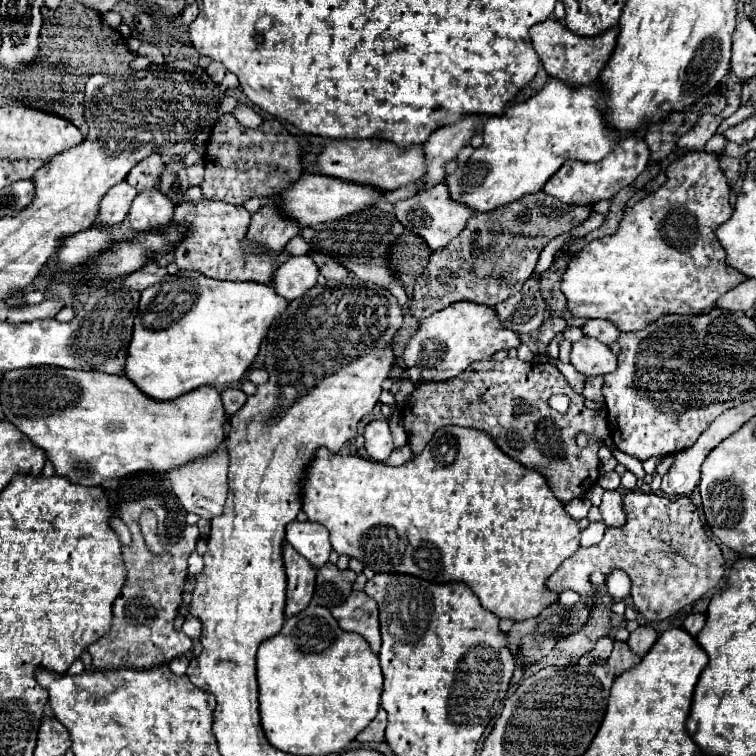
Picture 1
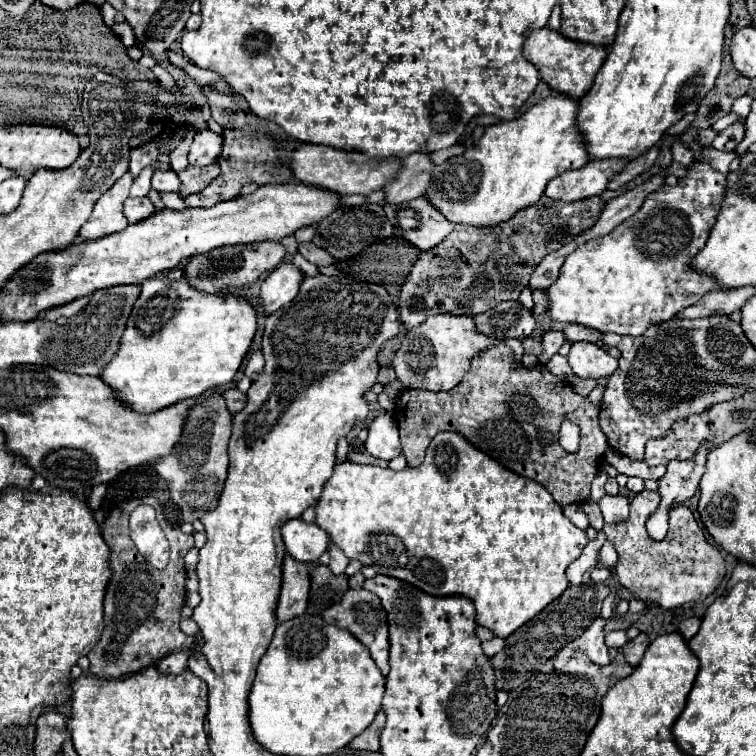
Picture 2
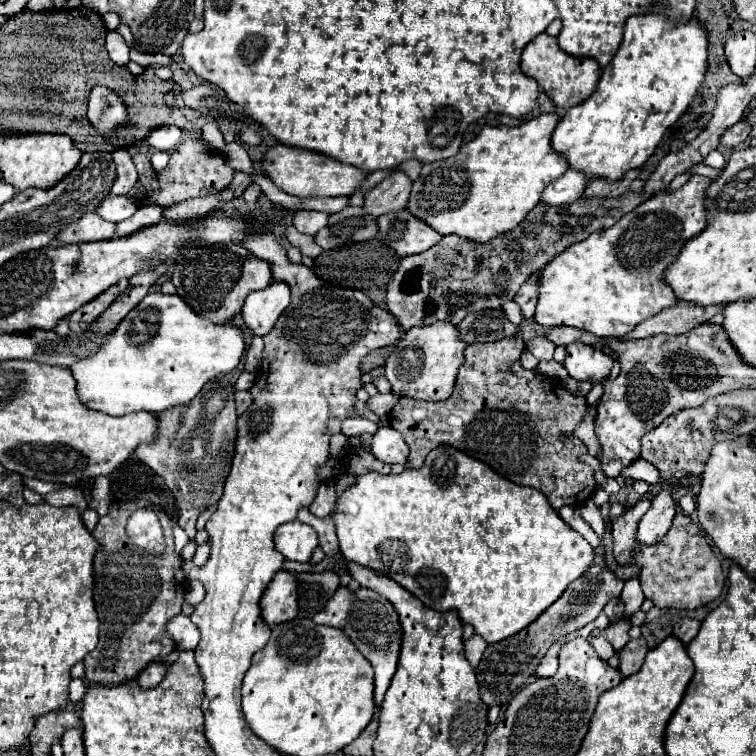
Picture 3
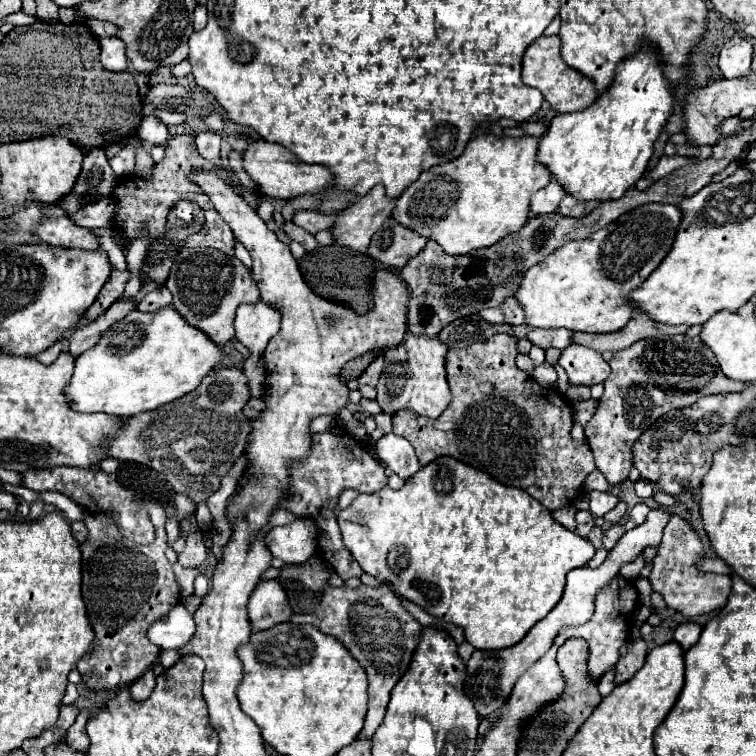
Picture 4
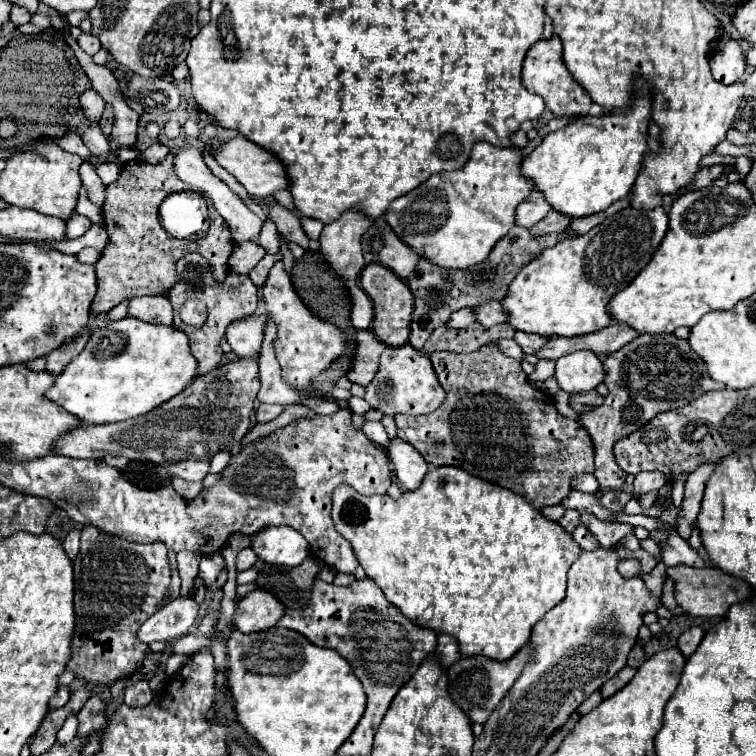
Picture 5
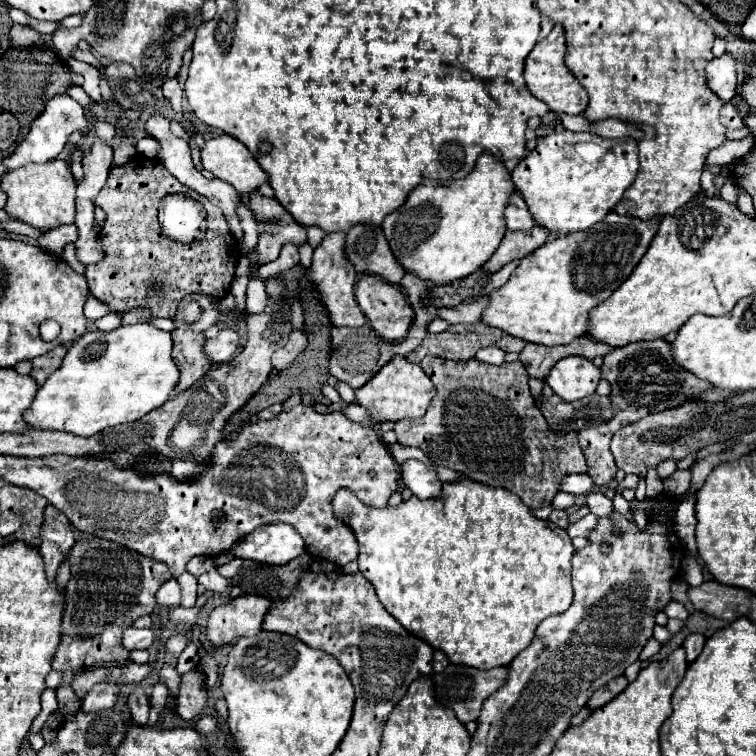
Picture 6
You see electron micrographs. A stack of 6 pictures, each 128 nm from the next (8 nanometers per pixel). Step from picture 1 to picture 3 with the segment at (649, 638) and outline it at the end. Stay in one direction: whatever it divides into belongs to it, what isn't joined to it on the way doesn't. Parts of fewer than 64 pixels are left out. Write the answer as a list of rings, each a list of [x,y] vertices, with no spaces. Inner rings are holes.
[[[642,636],[636,638],[636,640],[630,640],[620,650],[620,672],[622,672],[624,678],[634,674],[642,666],[642,662],[646,658],[646,652],[648,652],[648,646],[646,646],[646,640]]]

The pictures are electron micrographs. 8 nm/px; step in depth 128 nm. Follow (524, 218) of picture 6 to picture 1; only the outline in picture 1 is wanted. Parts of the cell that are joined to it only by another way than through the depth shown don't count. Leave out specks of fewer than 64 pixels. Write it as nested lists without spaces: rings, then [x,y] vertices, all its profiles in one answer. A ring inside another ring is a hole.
[[[630,136],[618,144],[616,152],[608,154],[600,162],[580,162],[580,160],[566,160],[562,168],[544,184],[544,192],[558,198],[564,204],[578,204],[578,206],[594,206],[600,200],[612,198],[622,188],[630,186],[648,166],[650,150],[642,136]]]

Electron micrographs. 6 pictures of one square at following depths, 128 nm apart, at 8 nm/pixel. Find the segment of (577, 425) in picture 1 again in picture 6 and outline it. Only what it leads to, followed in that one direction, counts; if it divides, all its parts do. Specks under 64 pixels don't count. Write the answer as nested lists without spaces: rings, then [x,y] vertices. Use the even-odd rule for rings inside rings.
[[[426,356],[420,366],[430,376],[438,392],[422,418],[404,418],[396,422],[394,432],[400,444],[422,448],[434,464],[460,472],[474,482],[510,490],[530,510],[552,504],[552,498],[560,490],[562,476],[588,470],[584,452],[578,444],[578,432],[556,434],[548,428],[546,418],[542,416],[536,400],[528,390],[528,370],[524,364],[506,362],[500,366],[492,366],[476,358],[444,360],[438,356]]]

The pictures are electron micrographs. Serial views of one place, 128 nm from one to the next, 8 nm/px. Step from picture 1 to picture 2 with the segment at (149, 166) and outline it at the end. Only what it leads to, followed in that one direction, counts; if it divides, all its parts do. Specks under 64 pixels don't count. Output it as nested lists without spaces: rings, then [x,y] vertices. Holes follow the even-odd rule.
[[[148,142],[148,144],[142,144],[136,148],[136,152],[132,152],[132,160],[130,160],[130,174],[134,178],[140,176],[140,172],[150,166],[154,160],[158,158],[158,148],[154,142]]]

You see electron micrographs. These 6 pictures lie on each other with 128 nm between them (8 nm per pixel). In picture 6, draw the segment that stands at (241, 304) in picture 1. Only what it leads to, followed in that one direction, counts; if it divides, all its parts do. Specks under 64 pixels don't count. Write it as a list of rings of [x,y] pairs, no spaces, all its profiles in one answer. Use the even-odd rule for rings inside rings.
[[[134,324],[134,326],[118,326],[112,332],[86,332],[80,336],[72,348],[68,350],[62,366],[44,382],[28,408],[26,416],[32,428],[38,430],[64,430],[76,436],[94,436],[96,432],[140,420],[150,410],[162,406],[166,400],[174,396],[176,384],[180,380],[180,370],[172,360],[172,336],[170,332],[158,330],[152,324]]]

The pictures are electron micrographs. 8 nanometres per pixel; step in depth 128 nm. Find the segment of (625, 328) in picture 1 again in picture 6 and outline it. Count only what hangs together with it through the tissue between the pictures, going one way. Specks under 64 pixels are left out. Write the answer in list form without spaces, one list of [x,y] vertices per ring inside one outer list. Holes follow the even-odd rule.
[[[610,212],[604,220],[596,222],[592,228],[584,232],[574,232],[564,238],[546,242],[544,246],[536,248],[532,256],[522,258],[518,268],[510,276],[510,280],[488,296],[490,304],[488,304],[488,312],[484,312],[482,322],[500,328],[510,336],[518,336],[542,346],[568,344],[578,336],[584,336],[588,332],[590,310],[596,308],[600,302],[604,302],[632,274],[632,270],[646,254],[652,238],[656,236],[658,226],[660,226],[660,218],[640,220],[636,216],[620,216],[616,212]]]

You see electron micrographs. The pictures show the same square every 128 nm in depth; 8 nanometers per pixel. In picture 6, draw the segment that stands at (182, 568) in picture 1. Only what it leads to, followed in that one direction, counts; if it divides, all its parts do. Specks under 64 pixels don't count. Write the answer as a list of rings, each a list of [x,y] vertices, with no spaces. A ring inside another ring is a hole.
[[[82,538],[70,550],[72,578],[66,584],[66,610],[62,642],[52,660],[58,672],[82,672],[100,666],[122,666],[130,662],[130,650],[122,646],[122,632],[136,618],[152,614],[156,590],[172,578],[168,566],[142,556],[104,538]]]

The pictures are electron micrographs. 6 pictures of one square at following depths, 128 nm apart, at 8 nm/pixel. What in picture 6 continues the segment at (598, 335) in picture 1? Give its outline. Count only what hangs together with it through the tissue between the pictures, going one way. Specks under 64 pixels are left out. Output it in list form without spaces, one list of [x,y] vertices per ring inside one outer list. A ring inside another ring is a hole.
[[[504,334],[504,336],[496,342],[496,346],[502,348],[502,350],[506,350],[506,352],[522,352],[526,344],[528,344],[526,340],[514,338],[514,336],[510,336],[510,334]]]

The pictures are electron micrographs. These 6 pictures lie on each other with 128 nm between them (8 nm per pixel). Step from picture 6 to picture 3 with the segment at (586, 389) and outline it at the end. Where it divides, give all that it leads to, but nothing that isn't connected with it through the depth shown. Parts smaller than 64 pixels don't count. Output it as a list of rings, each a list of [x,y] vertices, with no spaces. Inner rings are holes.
[[[582,342],[570,344],[564,360],[564,368],[572,378],[590,380],[590,382],[604,380],[610,374],[612,366],[614,366],[614,358],[610,354],[604,354],[602,350],[596,350]]]

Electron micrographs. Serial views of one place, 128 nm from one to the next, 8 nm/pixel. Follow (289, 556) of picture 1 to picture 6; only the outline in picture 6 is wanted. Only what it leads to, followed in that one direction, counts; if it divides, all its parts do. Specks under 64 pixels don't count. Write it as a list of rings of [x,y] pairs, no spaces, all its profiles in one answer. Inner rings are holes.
[[[242,594],[226,606],[212,610],[208,618],[206,636],[214,646],[236,642],[238,638],[255,636],[262,630],[264,616],[272,602],[256,594]]]

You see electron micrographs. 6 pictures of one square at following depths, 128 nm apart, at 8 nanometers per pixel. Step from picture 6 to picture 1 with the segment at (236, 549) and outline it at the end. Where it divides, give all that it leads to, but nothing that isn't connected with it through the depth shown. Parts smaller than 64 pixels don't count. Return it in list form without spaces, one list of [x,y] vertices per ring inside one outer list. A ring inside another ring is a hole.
[[[290,522],[286,526],[286,542],[300,552],[314,568],[320,568],[328,562],[332,552],[330,534],[322,524],[316,522]]]

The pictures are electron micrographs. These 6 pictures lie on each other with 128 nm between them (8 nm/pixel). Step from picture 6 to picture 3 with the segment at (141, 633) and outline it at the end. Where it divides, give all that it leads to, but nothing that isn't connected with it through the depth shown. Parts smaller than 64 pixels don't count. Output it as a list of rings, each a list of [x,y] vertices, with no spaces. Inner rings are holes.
[[[180,614],[168,622],[168,634],[172,636],[172,640],[176,640],[178,648],[184,648],[184,650],[194,650],[200,640],[198,628],[184,614]]]

